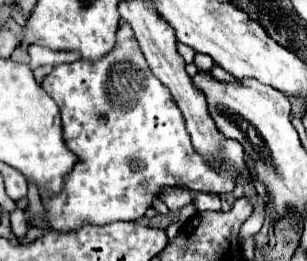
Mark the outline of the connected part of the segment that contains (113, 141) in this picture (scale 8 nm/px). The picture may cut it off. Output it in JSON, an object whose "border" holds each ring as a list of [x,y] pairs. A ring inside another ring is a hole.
{"border":[[[122,23],[118,27],[116,47],[112,55],[100,59],[100,63],[74,61],[68,65],[60,65],[42,81],[42,89],[58,103],[64,139],[68,143],[68,149],[80,159],[76,167],[68,173],[68,183],[64,191],[56,195],[56,199],[42,199],[44,209],[48,211],[48,225],[52,229],[68,233],[80,229],[82,225],[134,221],[144,215],[144,211],[152,205],[152,199],[166,185],[216,195],[232,193],[234,183],[232,179],[228,179],[228,175],[212,175],[212,171],[204,167],[204,159],[200,159],[188,139],[184,117],[174,103],[172,93],[152,75],[128,23]],[[102,115],[106,115],[106,121],[100,119]]]}

